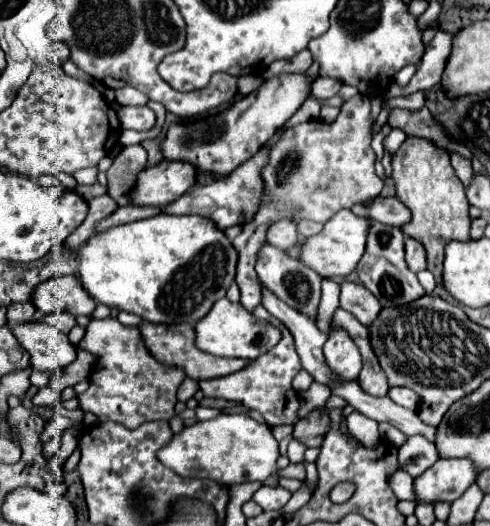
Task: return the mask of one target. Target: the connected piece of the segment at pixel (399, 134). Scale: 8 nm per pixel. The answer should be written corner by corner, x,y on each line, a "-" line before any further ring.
393,128
389,135
383,140
383,145
385,145
391,157
393,157
394,153
400,148
400,145
402,145
406,138
407,136
402,130

